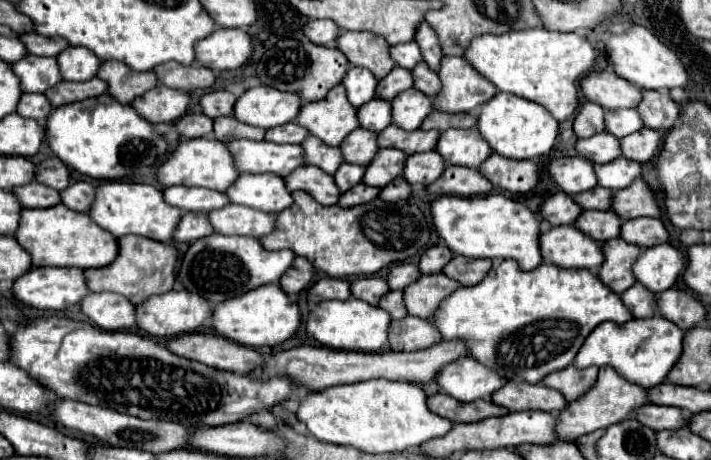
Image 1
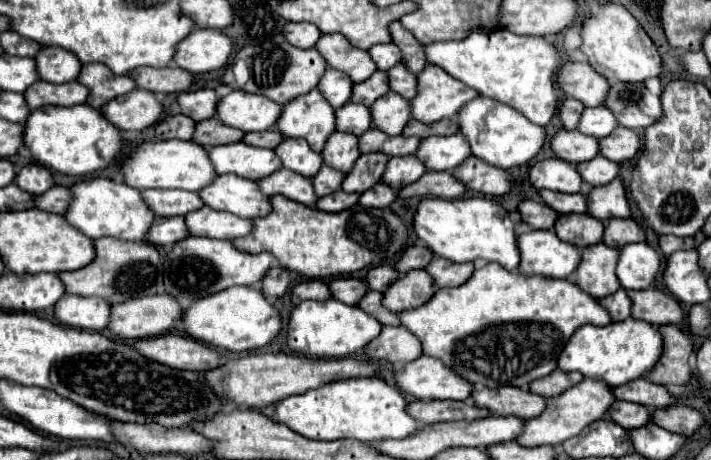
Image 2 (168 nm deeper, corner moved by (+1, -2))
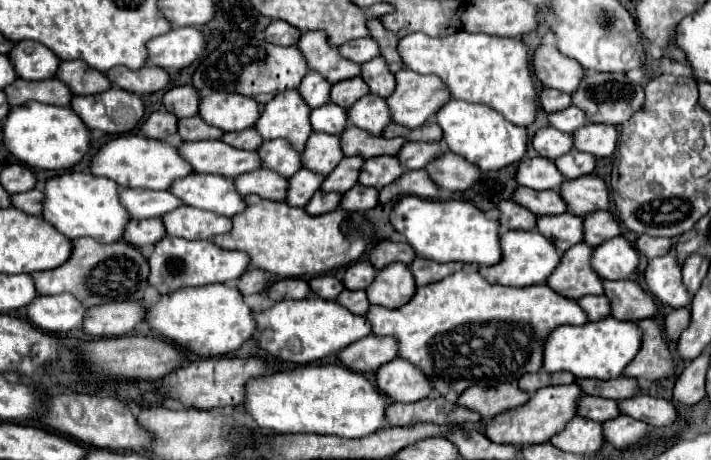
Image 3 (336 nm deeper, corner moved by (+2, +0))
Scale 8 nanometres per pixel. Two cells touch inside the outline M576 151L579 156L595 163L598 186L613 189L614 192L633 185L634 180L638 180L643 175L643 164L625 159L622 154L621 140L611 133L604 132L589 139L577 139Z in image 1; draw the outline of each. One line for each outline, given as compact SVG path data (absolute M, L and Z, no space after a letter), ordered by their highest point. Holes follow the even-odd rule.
M608 132L599 133L589 139L577 139L576 151L579 156L598 165L624 158L621 140Z
M621 158L603 165L595 164L598 186L620 191L643 175L643 164Z

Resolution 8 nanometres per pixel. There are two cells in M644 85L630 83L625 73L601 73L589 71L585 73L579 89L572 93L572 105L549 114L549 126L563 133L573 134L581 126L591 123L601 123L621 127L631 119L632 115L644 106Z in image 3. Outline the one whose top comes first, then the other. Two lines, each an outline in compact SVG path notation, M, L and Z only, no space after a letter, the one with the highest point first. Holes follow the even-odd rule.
M589 71L585 73L579 89L572 93L572 105L585 111L591 123L601 123L621 127L631 119L632 115L644 106L644 85L630 83L625 73L601 73Z
M576 105L549 114L549 126L563 133L573 134L587 124L590 124L588 116L585 116L585 111L577 108Z

